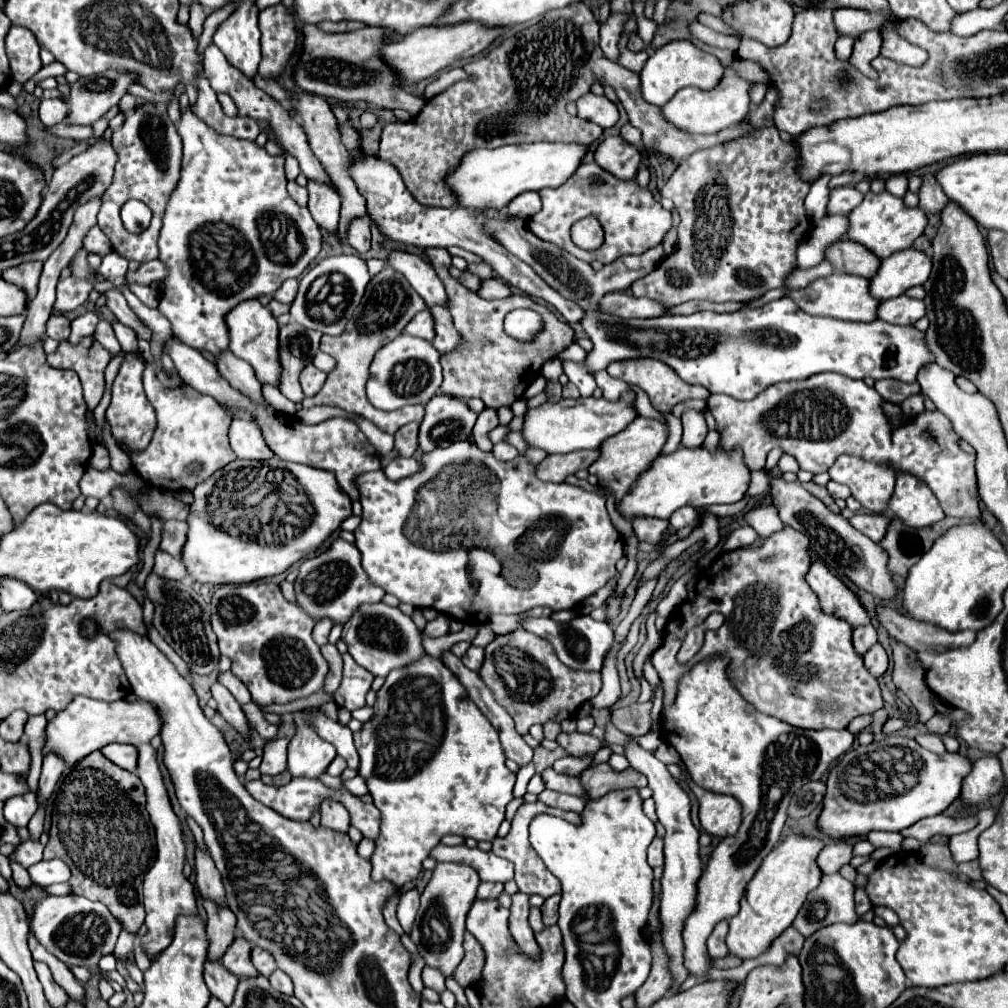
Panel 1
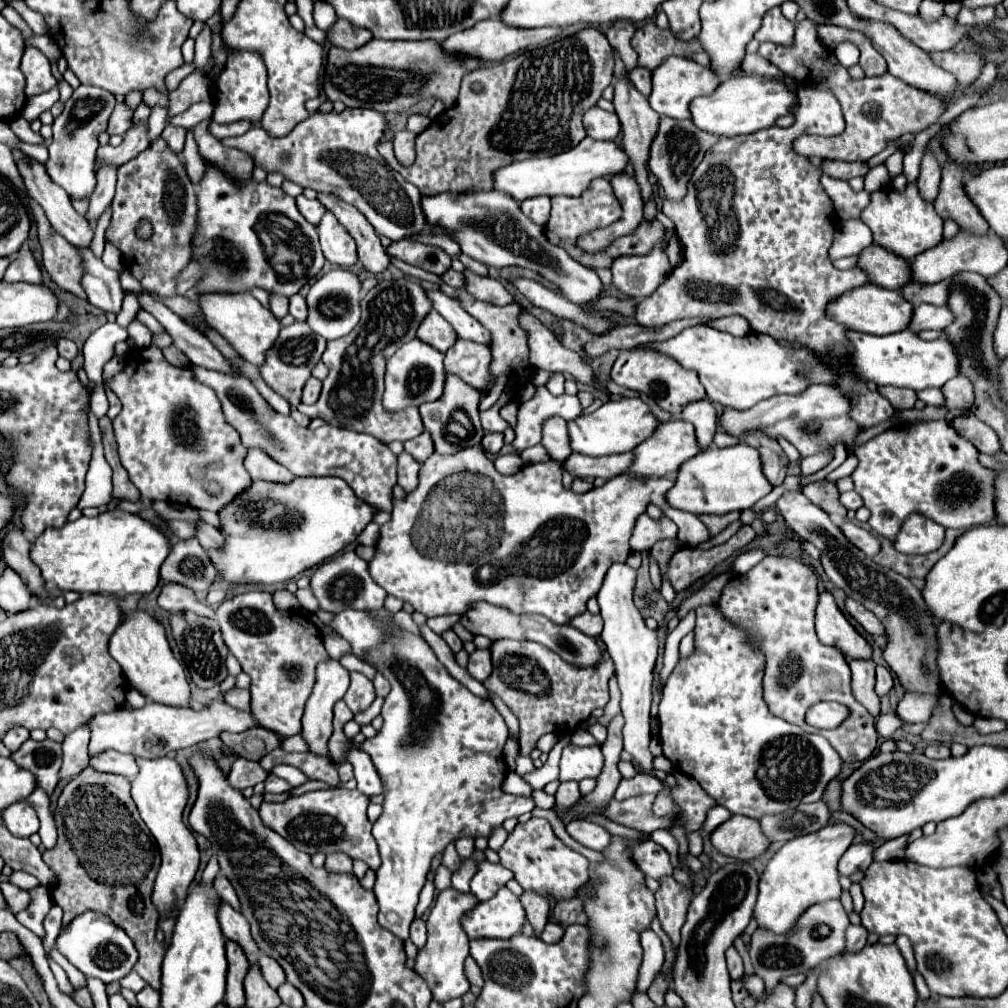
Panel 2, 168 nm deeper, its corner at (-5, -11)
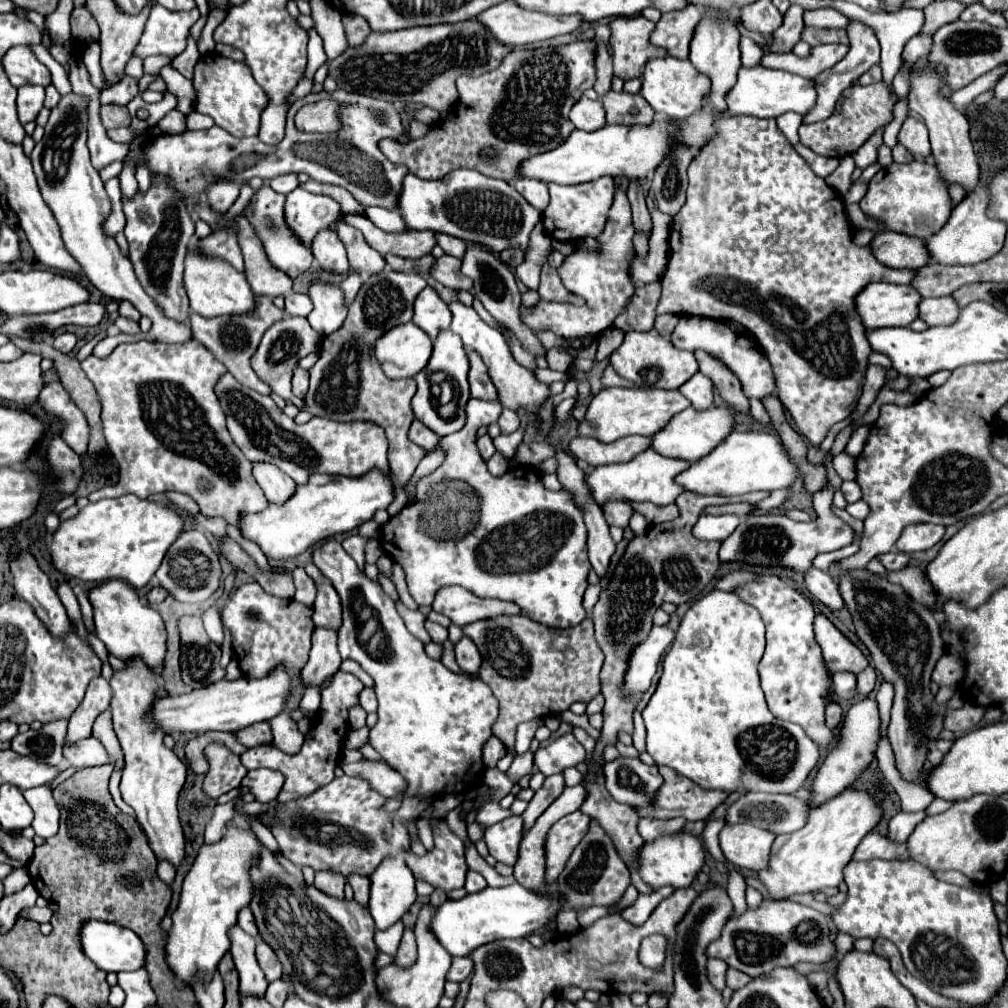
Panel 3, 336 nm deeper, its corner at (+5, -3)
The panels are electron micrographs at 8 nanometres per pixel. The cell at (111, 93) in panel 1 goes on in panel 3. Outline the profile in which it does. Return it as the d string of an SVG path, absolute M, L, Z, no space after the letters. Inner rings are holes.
M67 94L61 98L59 106L51 110L49 122L45 126L45 136L31 154L31 164L43 194L45 204L49 204L67 252L79 262L83 274L91 280L91 284L101 290L105 296L113 300L129 300L143 314L149 316L153 326L147 333L139 332L128 336L123 333L112 334L100 341L93 350L93 355L105 358L121 343L149 340L149 342L185 342L191 338L191 326L187 322L177 322L165 318L161 308L153 298L149 298L135 278L133 266L129 258L119 250L115 238L109 238L101 230L101 222L109 216L111 202L99 178L99 172L93 168L89 150L87 150L87 100L79 94Z

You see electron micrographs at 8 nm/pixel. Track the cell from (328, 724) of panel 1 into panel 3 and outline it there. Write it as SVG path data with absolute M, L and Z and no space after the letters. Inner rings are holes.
M361 760L355 764L345 764L341 766L343 772L347 776L363 776L371 782L371 786L383 794L385 798L395 798L395 796L403 796L405 792L405 778L401 778L401 774L397 774L397 770L389 768L387 764L381 762L373 762L373 760Z

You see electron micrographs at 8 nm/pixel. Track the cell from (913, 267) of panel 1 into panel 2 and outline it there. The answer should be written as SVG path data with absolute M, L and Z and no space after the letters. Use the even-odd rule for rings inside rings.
M957 232L957 236L953 240L937 244L935 248L919 254L909 264L909 270L911 270L911 280L909 282L919 282L923 286L925 284L935 284L935 282L951 278L953 274L965 272L965 270L967 272L977 272L985 278L991 278L997 272L1001 272L1005 268L1005 264L1007 264L1007 248L1005 248L1005 242L997 234L987 232L983 238L975 238L969 232Z

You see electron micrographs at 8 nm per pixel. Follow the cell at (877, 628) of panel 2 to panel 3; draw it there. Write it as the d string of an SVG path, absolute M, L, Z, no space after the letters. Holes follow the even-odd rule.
M811 568L805 574L805 584L807 584L809 594L815 596L815 600L823 602L825 606L829 606L833 610L845 608L845 604L841 600L841 594L839 594L839 588L835 586L835 582L831 580L831 576L827 572L817 570L817 568Z

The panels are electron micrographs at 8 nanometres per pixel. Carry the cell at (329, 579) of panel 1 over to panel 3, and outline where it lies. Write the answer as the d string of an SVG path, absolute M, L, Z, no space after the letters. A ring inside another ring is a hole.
M353 534L349 538L343 540L343 548L347 554L351 554L351 558L357 562L359 570L363 570L365 564L365 544L369 542L369 538L361 536L361 534Z

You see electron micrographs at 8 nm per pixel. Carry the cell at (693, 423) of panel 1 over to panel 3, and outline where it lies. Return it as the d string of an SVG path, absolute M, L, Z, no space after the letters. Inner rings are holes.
M701 372L693 374L693 378L689 378L679 390L685 394L685 398L691 400L693 408L697 410L705 410L713 404L713 382Z

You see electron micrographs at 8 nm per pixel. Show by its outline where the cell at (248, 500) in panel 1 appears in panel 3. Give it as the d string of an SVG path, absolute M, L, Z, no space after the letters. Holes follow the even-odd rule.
M369 470L369 474L361 478L313 474L305 486L297 486L297 492L283 506L269 504L269 508L259 514L243 516L241 534L257 542L267 558L287 560L325 538L351 532L371 520L377 510L387 510L393 498L395 480L383 470Z

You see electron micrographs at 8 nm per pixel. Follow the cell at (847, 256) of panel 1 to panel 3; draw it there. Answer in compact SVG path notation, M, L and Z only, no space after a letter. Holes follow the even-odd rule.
M891 230L877 232L869 246L873 256L889 268L919 270L931 262L929 252L925 250L925 240L909 238L907 234L897 234Z

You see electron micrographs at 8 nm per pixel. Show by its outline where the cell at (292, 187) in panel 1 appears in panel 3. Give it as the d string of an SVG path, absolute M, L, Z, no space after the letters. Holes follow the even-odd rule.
M301 186L287 194L285 222L305 246L311 246L317 230L331 226L339 216L341 206L329 196L311 194Z

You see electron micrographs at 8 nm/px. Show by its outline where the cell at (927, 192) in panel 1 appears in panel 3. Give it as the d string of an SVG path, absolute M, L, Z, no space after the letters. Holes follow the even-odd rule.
M905 118L903 128L899 132L899 142L913 152L915 160L923 162L925 156L931 154L929 148L929 136L927 136L927 126L921 120L915 118Z

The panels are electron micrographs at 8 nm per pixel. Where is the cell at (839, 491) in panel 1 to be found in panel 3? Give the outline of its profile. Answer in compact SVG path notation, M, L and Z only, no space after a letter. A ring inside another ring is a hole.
M843 482L841 490L843 490L847 502L857 502L857 500L861 500L861 496L863 496L863 494L861 494L861 488L857 486L857 482Z

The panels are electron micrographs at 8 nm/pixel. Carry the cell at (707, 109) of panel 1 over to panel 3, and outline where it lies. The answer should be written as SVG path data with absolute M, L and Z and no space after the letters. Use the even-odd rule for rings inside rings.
M765 66L757 68L741 68L737 84L733 90L727 94L727 114L737 116L737 114L749 114L757 118L777 118L785 112L797 112L805 116L817 100L815 92L815 82L797 74L787 74L783 70L771 70Z

